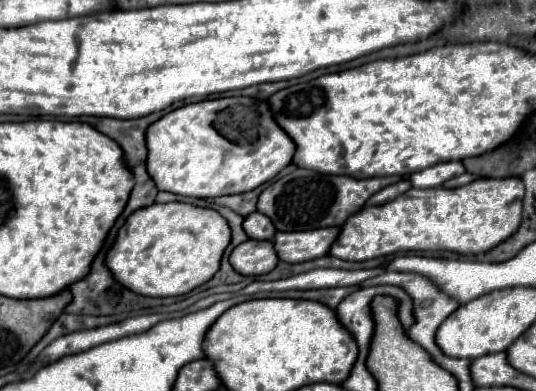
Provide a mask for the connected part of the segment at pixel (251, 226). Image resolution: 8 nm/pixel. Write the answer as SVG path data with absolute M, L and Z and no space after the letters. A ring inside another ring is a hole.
M261 212L249 214L245 218L245 222L243 222L243 228L245 228L249 238L257 238L257 240L273 240L273 236L277 232L273 222L265 214L261 214Z

